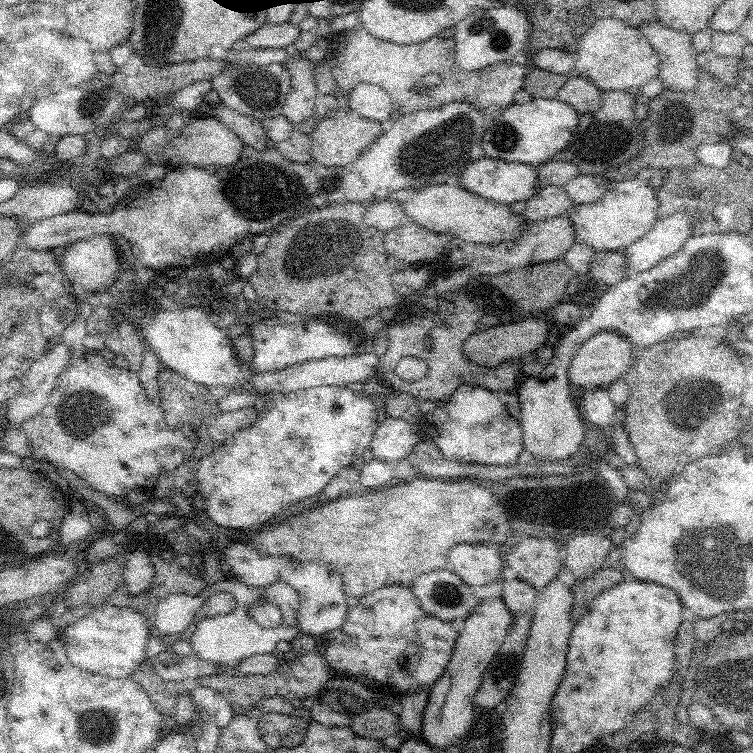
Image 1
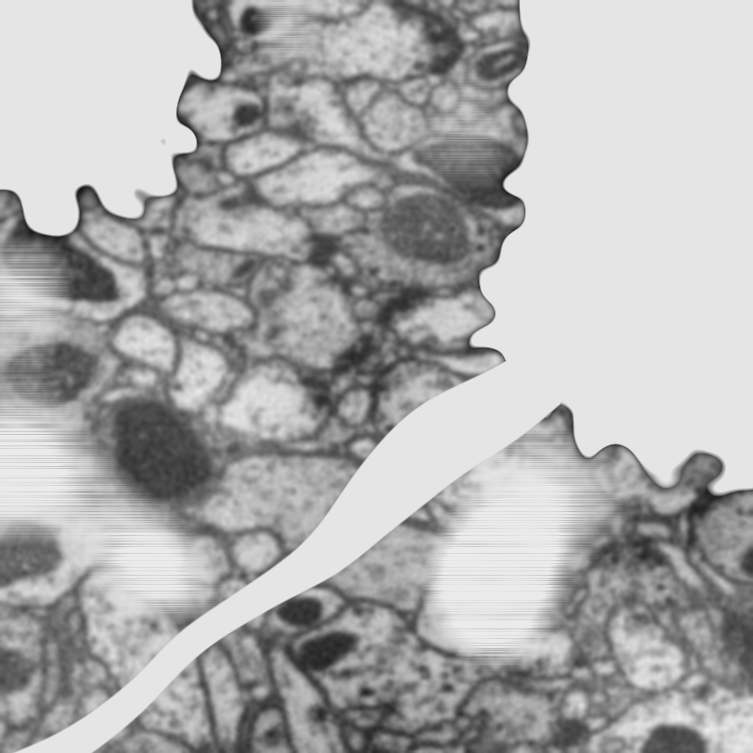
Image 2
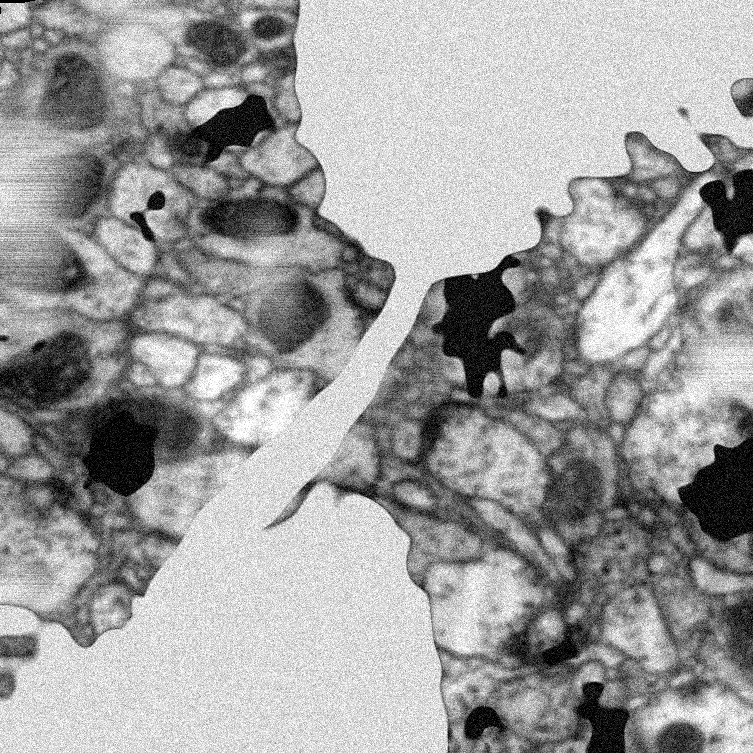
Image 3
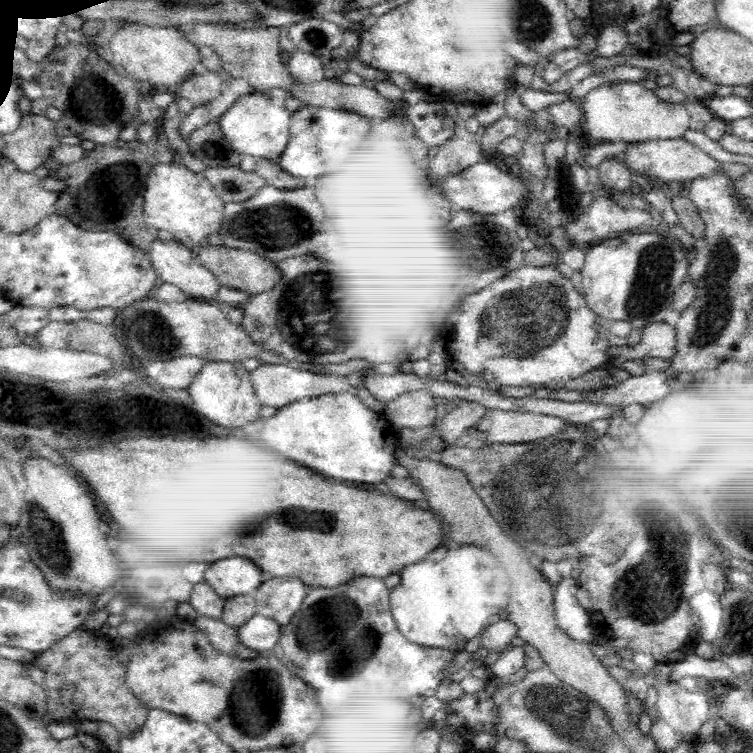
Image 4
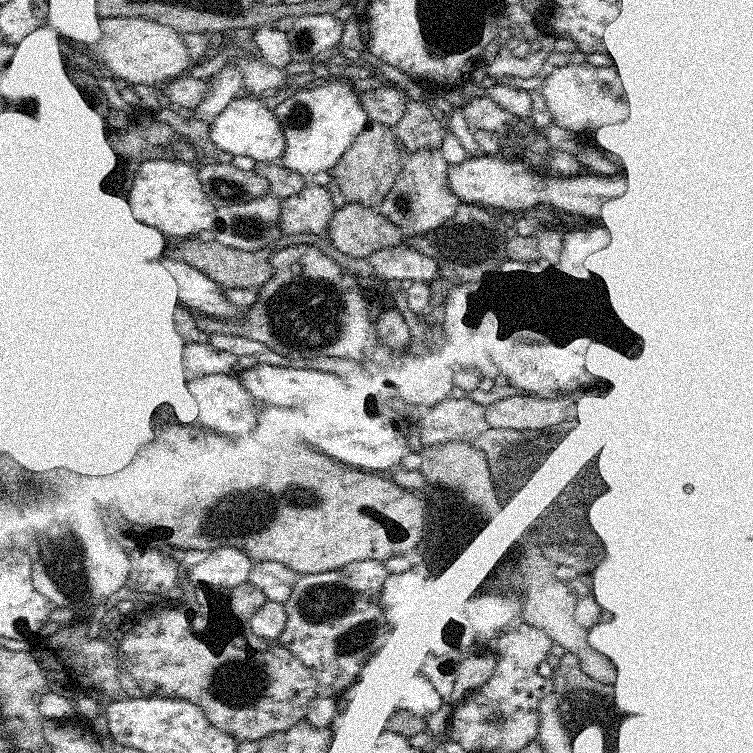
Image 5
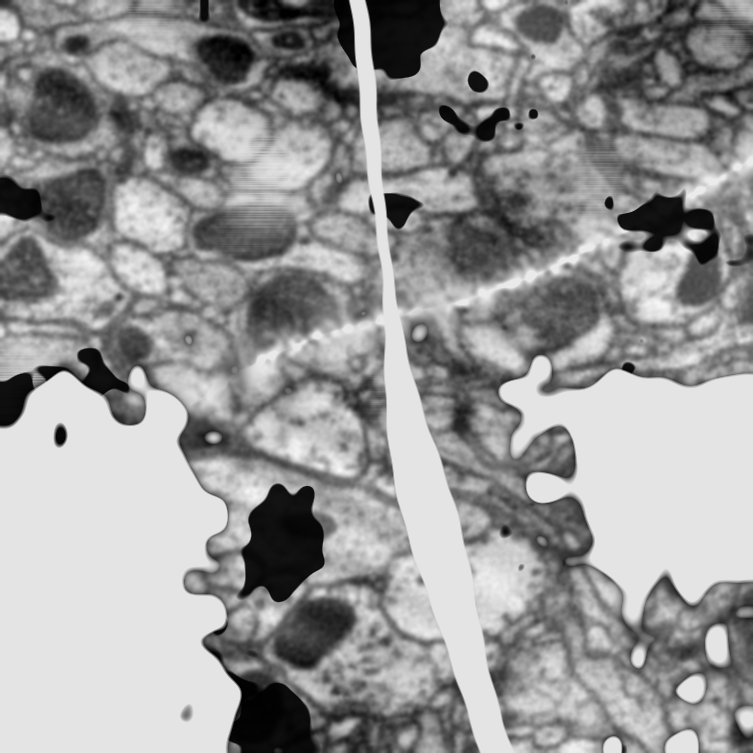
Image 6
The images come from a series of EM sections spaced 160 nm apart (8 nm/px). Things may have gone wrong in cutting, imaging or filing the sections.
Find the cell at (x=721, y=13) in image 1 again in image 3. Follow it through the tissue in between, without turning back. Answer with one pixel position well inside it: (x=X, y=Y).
(x=61, y=14)

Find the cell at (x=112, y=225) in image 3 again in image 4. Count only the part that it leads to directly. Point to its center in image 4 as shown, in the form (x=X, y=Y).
(x=175, y=263)

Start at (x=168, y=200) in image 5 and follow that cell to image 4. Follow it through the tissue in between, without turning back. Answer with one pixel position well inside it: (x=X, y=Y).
(x=185, y=203)

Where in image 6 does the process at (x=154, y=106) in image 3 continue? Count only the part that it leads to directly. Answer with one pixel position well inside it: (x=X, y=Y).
(x=187, y=160)

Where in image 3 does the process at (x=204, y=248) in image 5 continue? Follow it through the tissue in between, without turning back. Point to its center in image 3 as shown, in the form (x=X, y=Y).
(x=219, y=277)

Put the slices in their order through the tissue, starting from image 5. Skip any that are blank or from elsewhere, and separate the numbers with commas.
5, 4, 6, 3, 2, 1

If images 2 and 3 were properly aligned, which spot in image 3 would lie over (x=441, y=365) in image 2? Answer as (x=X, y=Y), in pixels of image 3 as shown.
(x=475, y=403)

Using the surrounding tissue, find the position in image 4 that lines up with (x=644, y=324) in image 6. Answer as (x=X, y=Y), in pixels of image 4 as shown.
(x=598, y=336)

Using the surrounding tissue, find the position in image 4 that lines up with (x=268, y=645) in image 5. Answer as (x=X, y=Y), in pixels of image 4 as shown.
(x=269, y=660)

